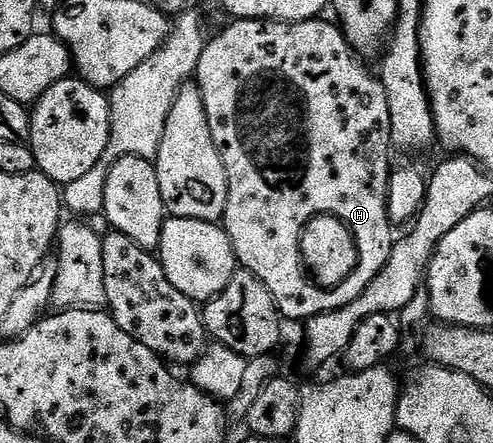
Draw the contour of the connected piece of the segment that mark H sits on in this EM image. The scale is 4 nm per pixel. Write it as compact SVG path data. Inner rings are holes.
M233 20L231 22L233 25L226 26L213 41L211 38L205 44L202 59L198 59L198 67L194 74L194 83L199 87L202 103L206 107L210 135L214 139L214 147L218 147L218 155L226 171L228 194L222 227L228 232L239 268L250 271L268 288L281 318L288 320L289 317L290 320L301 321L301 323L323 313L333 313L335 309L346 307L351 301L358 299L358 295L362 295L362 291L370 287L378 271L382 271L382 267L390 259L390 251L394 244L394 236L392 237L394 222L388 218L388 179L394 168L392 162L394 146L390 131L390 103L386 99L386 87L382 87L379 76L373 70L371 73L364 66L367 64L344 38L344 31L339 24L324 20ZM319 269L324 273L336 274L333 275L332 281L320 281L319 275L316 274Z

